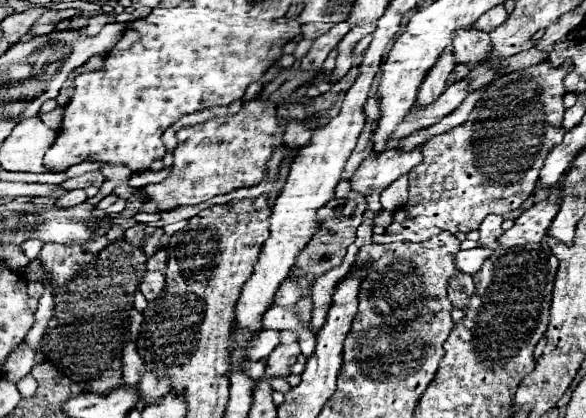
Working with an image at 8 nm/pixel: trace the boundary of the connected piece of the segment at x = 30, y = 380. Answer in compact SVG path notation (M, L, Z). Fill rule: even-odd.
M32 374L24 376L16 386L18 386L18 390L20 390L22 398L28 398L28 396L32 396L32 394L36 392L36 380L34 380L34 376L32 376Z

